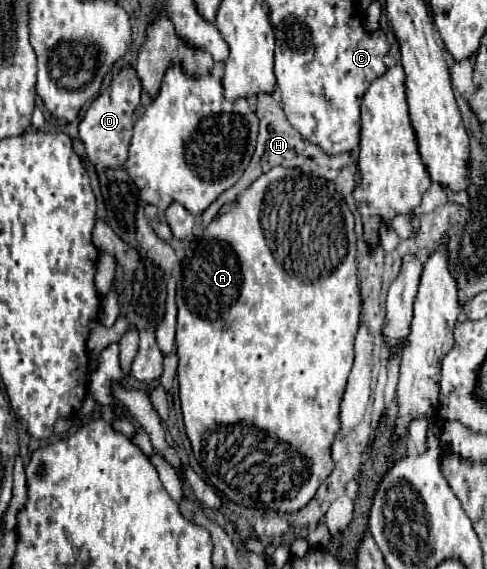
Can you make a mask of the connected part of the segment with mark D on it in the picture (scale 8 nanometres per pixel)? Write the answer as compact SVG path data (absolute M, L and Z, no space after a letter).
M124 66L114 74L108 88L98 98L94 98L84 118L80 120L80 126L78 126L80 140L84 142L86 156L96 166L96 170L124 166L128 158L130 138L132 138L134 112L140 108L140 92L142 92L142 86L136 76L134 66Z

